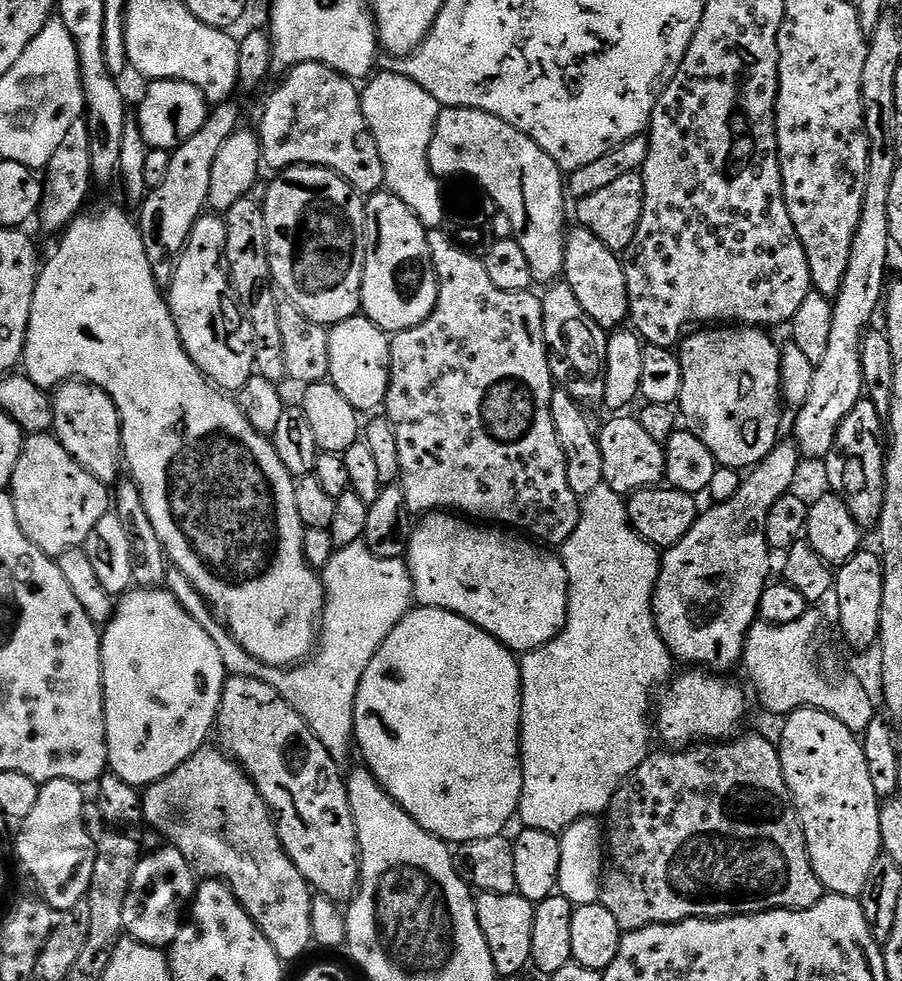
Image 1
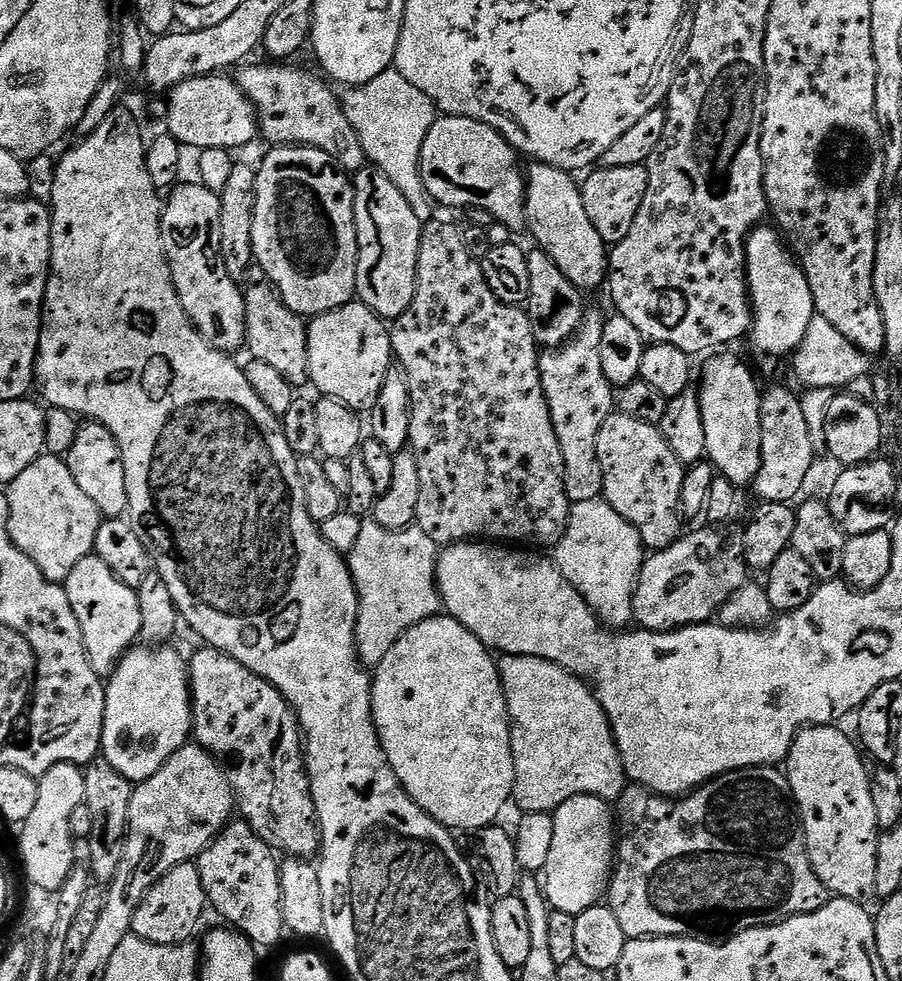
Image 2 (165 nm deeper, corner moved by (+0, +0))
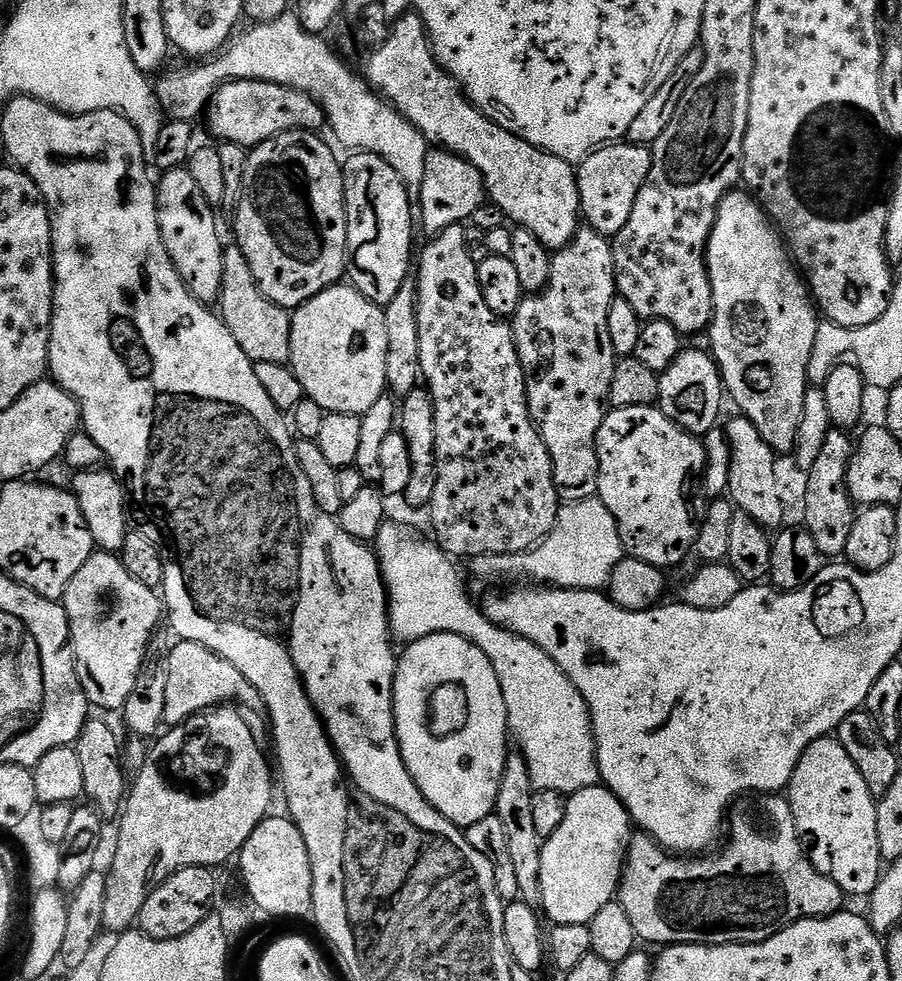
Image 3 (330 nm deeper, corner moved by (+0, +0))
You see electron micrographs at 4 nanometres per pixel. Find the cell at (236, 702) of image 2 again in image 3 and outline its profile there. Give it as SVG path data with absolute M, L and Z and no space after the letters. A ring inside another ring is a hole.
M180 640L174 650L170 650L170 671L166 675L164 724L168 726L184 724L192 716L199 716L201 712L227 705L229 702L240 706L261 703L254 686L250 686L250 682L242 678L242 673L235 666L230 666L226 658L214 654L198 642Z

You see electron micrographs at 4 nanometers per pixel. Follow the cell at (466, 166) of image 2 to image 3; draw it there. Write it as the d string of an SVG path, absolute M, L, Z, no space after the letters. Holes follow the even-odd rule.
M429 151L418 197L418 220L424 223L428 234L440 232L452 224L471 221L474 212L485 203L484 175L474 165L453 152Z

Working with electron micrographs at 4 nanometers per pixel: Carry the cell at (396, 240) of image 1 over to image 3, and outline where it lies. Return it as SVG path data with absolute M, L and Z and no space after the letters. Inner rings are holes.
M352 152L349 157L342 164L344 201L348 215L346 276L351 287L360 291L369 302L383 306L390 302L390 298L394 298L394 294L398 294L402 282L409 279L414 264L414 204L402 178L394 174L394 166L378 158L378 154Z

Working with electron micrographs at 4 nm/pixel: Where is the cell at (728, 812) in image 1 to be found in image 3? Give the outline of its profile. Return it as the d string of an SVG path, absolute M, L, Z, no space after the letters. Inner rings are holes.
M760 794L755 798L748 798L737 803L730 812L730 832L731 828L732 845L725 852L717 851L712 854L717 854L717 856L709 855L707 858L681 858L679 855L669 854L661 848L652 836L647 834L633 835L628 842L628 854L624 857L624 872L620 876L618 902L622 906L622 910L626 910L626 915L630 918L631 925L634 926L637 941L644 943L645 940L648 944L660 944L659 946L674 944L757 944L763 940L769 940L774 934L786 930L790 925L797 924L800 920L821 920L834 915L845 907L846 897L844 891L833 880L820 873L812 864L812 860L806 851L806 845L800 839L799 830L796 829L792 807L783 795Z

